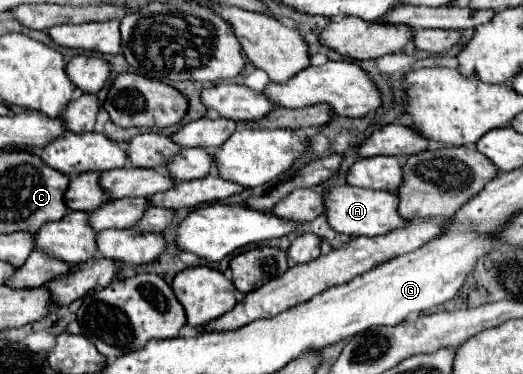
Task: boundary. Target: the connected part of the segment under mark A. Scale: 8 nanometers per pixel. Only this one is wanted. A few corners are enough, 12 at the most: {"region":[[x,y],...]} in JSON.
{"region":[[354,186],[322,192],[328,226],[378,236],[404,224],[392,192]]}

